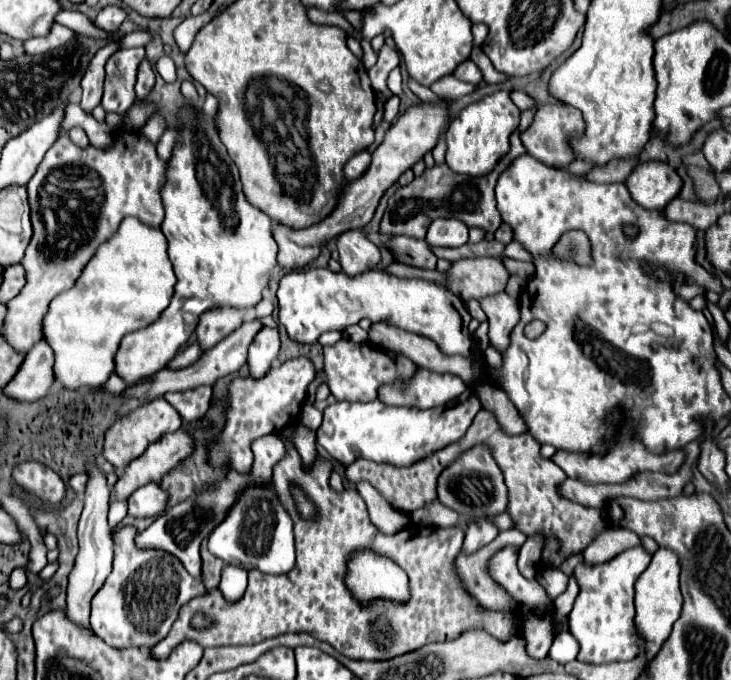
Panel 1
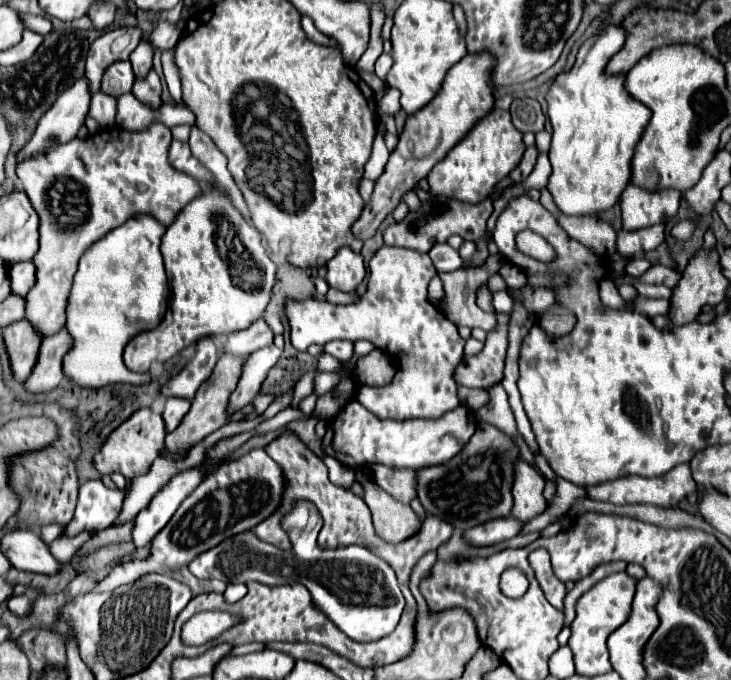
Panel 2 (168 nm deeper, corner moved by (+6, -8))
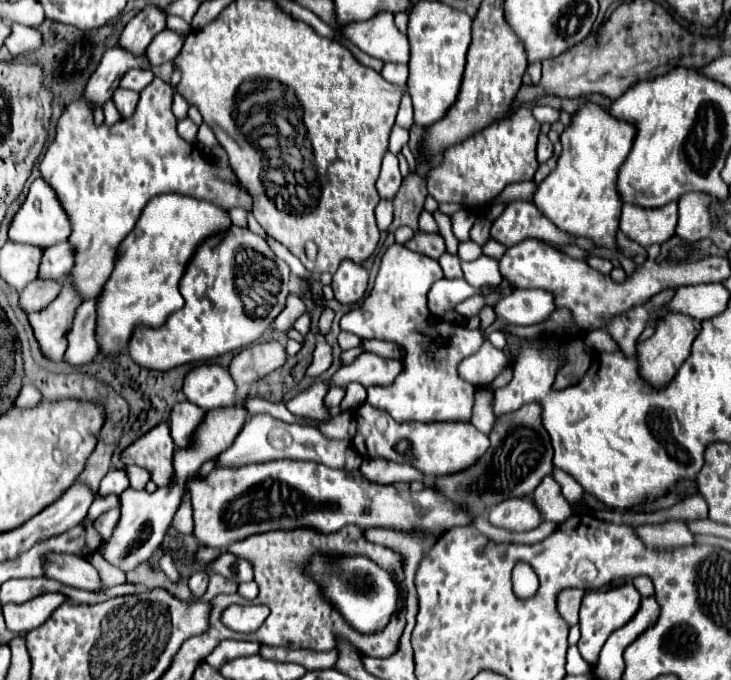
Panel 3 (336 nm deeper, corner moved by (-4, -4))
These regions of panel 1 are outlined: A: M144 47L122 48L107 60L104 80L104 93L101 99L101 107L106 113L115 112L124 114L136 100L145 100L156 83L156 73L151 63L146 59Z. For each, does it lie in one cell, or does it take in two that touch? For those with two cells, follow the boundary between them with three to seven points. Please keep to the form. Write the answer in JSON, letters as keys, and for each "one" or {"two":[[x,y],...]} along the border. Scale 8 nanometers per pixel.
{"A":{"two":[[145,59],[138,64],[136,71],[133,87],[136,99]]}}

